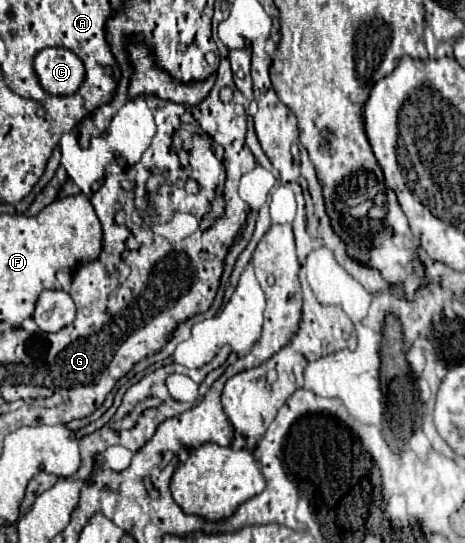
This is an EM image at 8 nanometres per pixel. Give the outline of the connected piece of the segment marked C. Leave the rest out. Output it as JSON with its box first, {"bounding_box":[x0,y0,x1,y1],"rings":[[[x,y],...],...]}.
{"bounding_box":[34,47,84,95],"rings":[[[60,47],[42,49],[34,59],[34,69],[50,95],[74,95],[84,81],[84,63]]]}

